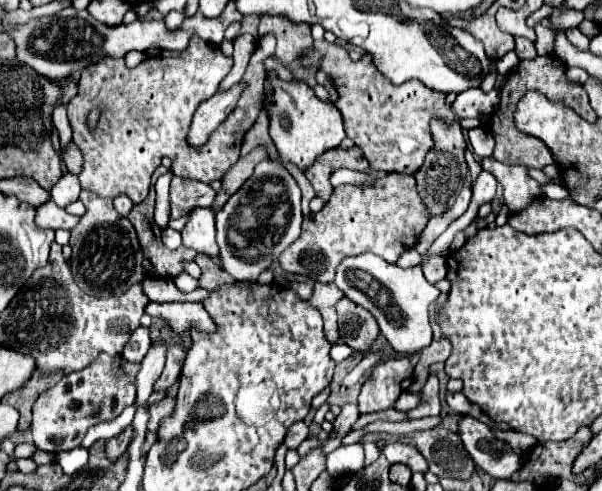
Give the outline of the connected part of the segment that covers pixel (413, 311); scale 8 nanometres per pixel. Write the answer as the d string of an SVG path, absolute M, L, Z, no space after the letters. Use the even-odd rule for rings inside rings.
M368 252L354 258L344 258L336 268L334 284L350 300L360 302L376 318L382 336L390 342L394 352L402 356L412 356L432 342L428 306L436 302L436 298L440 296L440 290L426 282L422 274L422 264L414 268L400 268Z

